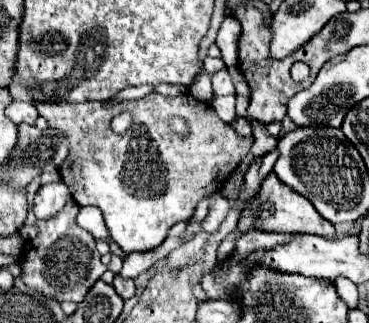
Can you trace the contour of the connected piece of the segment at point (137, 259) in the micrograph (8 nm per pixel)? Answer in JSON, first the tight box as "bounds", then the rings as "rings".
{"bounds":[121,238,183,278],"rings":[[[167,238],[161,246],[149,250],[149,252],[133,252],[133,254],[129,254],[127,260],[123,262],[121,276],[123,278],[137,278],[141,272],[145,272],[147,268],[151,268],[157,260],[161,260],[163,256],[167,256],[171,250],[179,248],[181,244],[183,244],[183,240]]]}

